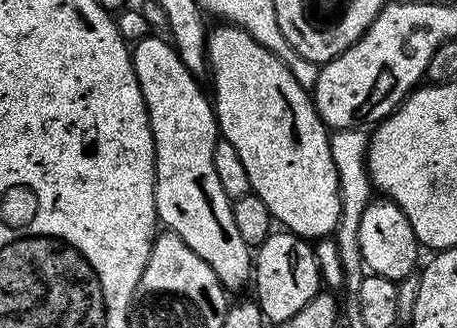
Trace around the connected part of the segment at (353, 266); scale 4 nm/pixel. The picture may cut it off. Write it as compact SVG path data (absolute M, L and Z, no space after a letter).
M364 130L333 132L330 136L330 154L338 170L338 186L340 187L340 225L335 230L334 239L344 267L344 288L352 294L356 293L366 275L362 250L358 246L358 225L362 222L362 214L366 214L366 206L374 199L372 180L368 176L369 139L367 131Z

